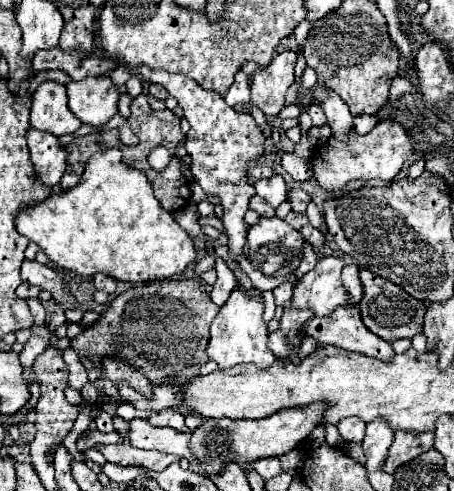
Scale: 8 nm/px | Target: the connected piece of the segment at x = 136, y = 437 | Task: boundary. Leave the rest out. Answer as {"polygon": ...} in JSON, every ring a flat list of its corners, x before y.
{"polygon":[[132,419,128,421,128,435,126,439,130,441,130,445,138,447,138,449,156,449,162,453,174,453,178,457,186,457,192,465,192,469,200,475,204,475,198,467,196,461,188,449,188,439,190,435,186,433,178,433,170,427,154,427,150,425,150,421,146,419]]}

